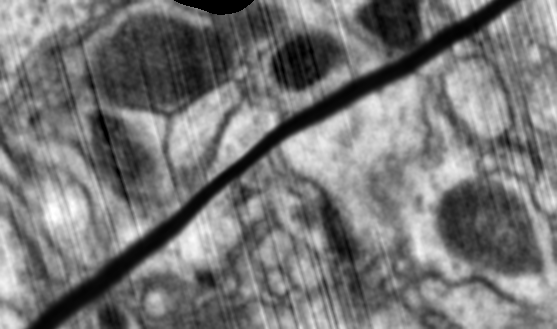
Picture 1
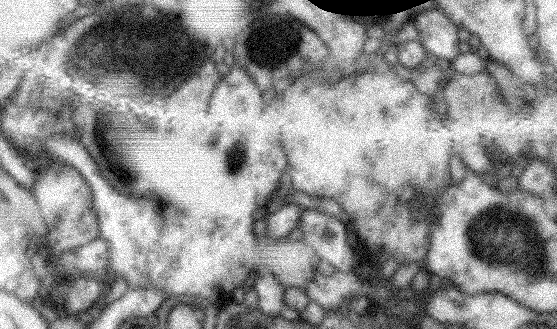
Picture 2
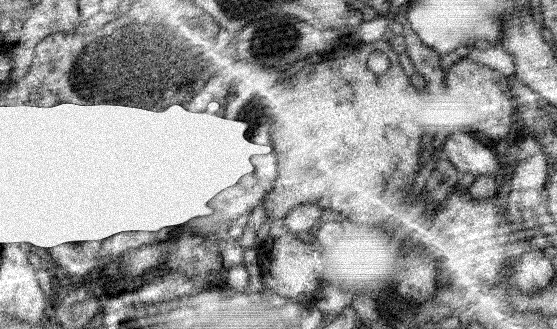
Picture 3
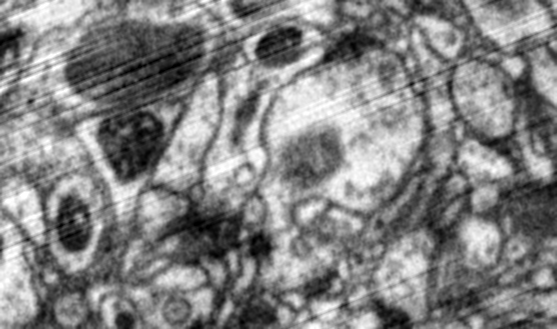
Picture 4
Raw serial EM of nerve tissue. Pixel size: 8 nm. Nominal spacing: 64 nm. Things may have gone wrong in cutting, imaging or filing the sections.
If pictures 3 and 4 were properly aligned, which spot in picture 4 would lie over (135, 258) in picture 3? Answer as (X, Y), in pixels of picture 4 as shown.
(130, 253)

